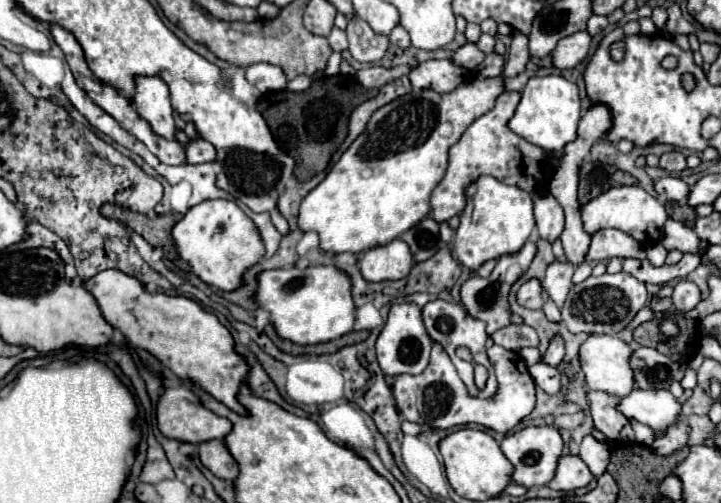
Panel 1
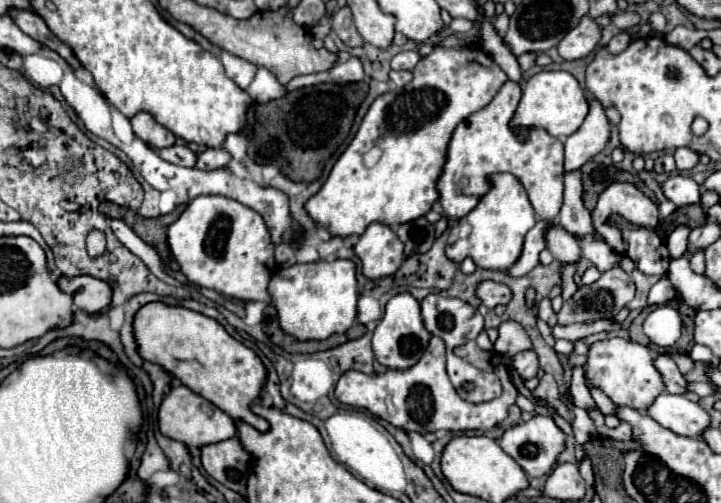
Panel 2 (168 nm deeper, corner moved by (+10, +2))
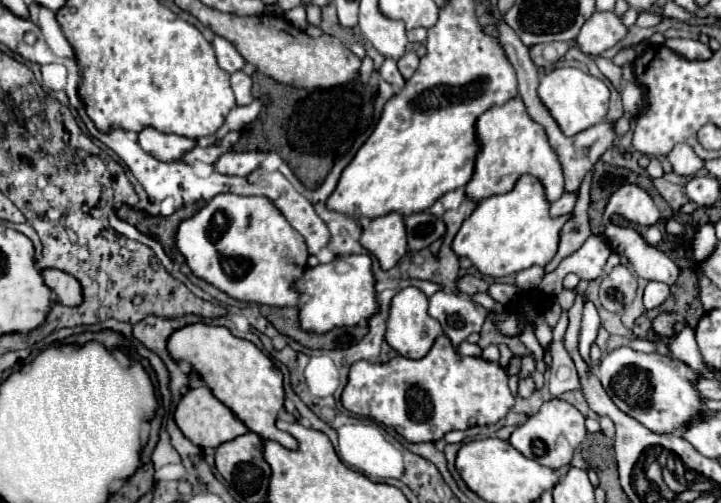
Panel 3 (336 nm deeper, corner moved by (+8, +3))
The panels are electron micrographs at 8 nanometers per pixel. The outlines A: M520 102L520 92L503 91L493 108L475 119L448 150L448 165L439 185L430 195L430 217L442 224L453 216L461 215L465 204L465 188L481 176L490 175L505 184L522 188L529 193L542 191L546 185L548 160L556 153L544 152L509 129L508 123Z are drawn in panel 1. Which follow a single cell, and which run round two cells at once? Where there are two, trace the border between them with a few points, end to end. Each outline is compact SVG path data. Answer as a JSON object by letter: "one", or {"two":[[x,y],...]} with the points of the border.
{"A":"one"}

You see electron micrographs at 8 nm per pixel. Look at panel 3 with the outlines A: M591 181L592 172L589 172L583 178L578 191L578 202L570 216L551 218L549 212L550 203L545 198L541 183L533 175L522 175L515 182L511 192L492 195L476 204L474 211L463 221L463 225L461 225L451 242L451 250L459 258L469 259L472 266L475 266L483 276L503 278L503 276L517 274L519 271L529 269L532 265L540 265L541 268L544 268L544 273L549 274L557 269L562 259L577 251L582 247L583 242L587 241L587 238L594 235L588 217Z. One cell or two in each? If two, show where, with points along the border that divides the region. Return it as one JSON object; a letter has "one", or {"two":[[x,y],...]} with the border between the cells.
{"A":{"two":[[569,216],[558,233],[556,250],[544,267]]}}

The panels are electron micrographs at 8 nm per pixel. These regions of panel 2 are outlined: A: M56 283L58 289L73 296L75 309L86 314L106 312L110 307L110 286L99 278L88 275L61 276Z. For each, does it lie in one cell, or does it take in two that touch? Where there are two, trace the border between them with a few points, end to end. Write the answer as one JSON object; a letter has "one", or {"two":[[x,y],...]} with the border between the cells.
{"A":"one"}

